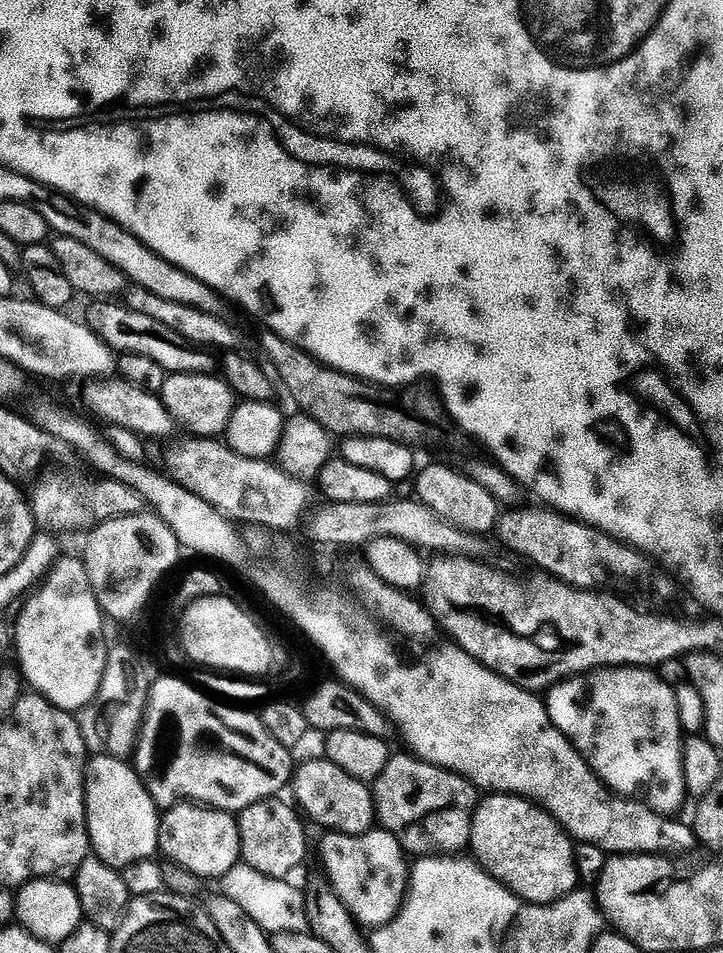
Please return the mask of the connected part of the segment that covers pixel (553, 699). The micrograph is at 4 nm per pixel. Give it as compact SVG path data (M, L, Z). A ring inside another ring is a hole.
M631 666L598 668L595 672L586 672L571 678L564 678L551 685L546 692L546 703L553 726L555 726L563 736L568 737L568 741L576 747L576 751L580 752L584 761L592 767L596 777L598 777L609 790L615 793L617 797L632 798L637 796L643 798L646 804L646 799L648 799L647 807L651 809L651 811L661 814L672 814L668 812L676 812L679 810L684 802L684 798L686 799L689 793L687 784L684 781L682 731L679 720L679 706L676 701L676 689L673 685L667 684L665 680L660 679L655 671L646 668L634 668Z

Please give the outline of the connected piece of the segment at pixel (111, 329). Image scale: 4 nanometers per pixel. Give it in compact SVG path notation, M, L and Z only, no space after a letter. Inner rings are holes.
M92 302L89 305L86 323L112 349L113 353L129 352L154 358L154 362L158 362L158 366L162 366L170 374L173 372L208 374L213 371L211 351L201 350L174 330L167 328L162 322L154 322L154 318L146 318L146 314L138 314L120 302Z

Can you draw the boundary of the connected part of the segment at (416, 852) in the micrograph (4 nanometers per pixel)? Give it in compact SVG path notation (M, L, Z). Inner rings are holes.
M411 754L393 755L386 770L374 781L374 799L379 827L396 836L405 853L423 858L460 854L469 847L478 792L470 781L445 768L427 764Z

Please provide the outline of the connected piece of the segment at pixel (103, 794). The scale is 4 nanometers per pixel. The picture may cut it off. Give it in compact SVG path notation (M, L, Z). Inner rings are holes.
M111 754L93 755L85 767L85 804L89 843L93 855L120 870L134 861L151 859L159 851L159 805L145 781L126 764Z

